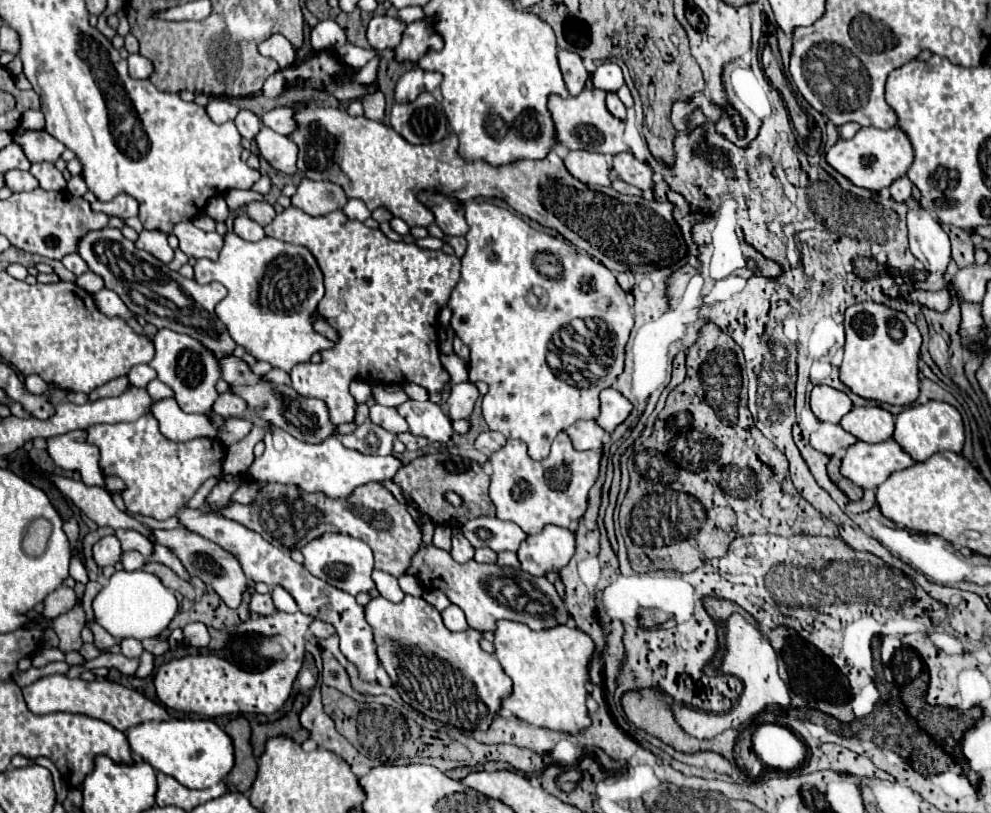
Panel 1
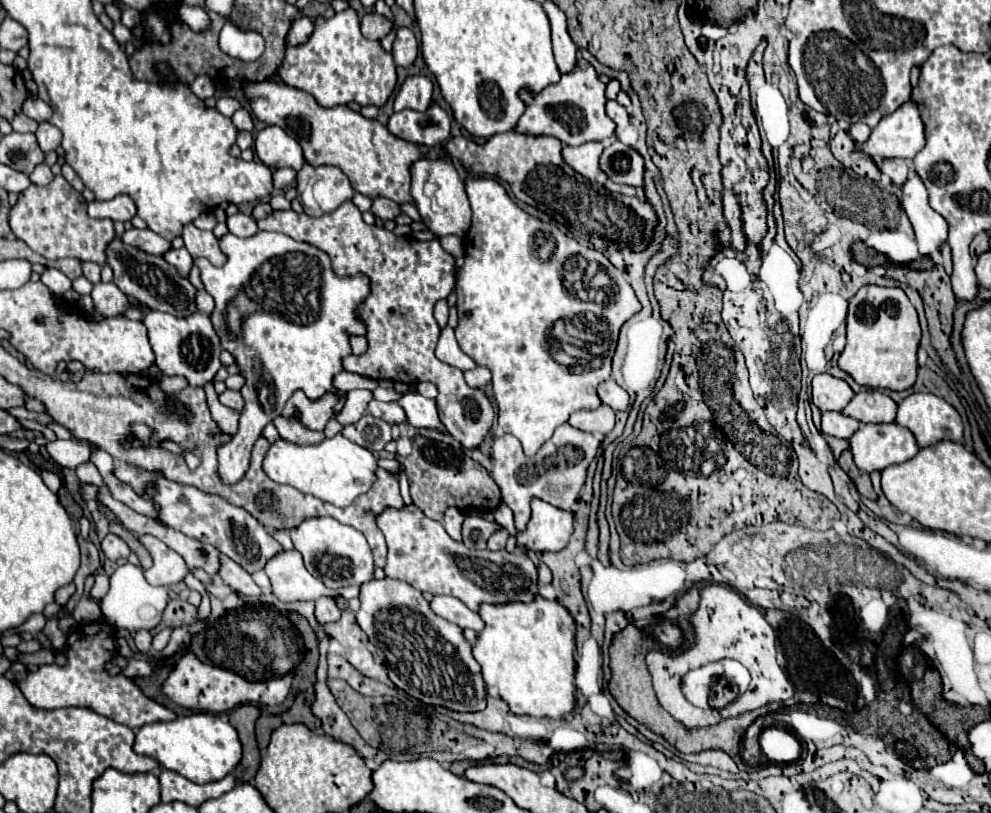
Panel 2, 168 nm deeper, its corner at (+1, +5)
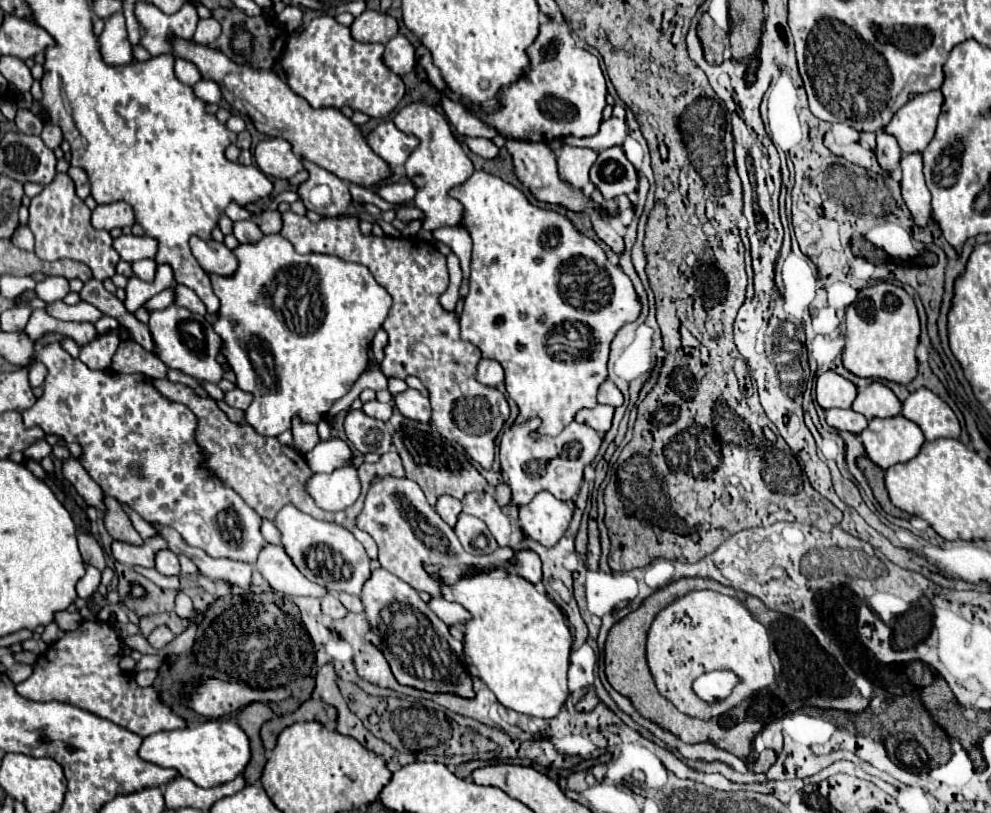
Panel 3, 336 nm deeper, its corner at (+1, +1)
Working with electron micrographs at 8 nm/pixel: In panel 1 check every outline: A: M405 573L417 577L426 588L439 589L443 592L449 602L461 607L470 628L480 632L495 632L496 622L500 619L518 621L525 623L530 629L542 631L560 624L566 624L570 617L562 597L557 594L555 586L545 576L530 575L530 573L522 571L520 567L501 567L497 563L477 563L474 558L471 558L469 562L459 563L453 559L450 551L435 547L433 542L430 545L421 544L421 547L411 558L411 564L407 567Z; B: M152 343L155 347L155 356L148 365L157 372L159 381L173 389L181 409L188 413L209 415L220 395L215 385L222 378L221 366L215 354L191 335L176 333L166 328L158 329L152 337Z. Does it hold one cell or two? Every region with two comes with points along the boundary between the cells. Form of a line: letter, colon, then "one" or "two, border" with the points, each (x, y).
A: one
B: one

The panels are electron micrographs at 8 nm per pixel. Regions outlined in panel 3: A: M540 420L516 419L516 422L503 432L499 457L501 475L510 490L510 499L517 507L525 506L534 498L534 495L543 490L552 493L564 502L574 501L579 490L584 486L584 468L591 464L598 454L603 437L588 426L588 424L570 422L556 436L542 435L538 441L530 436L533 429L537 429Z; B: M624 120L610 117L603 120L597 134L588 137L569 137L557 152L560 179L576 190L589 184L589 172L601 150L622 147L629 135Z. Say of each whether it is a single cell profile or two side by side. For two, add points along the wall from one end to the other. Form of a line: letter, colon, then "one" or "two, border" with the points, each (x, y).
A: one
B: two, border (567, 140), (570, 144), (584, 146), (598, 152)

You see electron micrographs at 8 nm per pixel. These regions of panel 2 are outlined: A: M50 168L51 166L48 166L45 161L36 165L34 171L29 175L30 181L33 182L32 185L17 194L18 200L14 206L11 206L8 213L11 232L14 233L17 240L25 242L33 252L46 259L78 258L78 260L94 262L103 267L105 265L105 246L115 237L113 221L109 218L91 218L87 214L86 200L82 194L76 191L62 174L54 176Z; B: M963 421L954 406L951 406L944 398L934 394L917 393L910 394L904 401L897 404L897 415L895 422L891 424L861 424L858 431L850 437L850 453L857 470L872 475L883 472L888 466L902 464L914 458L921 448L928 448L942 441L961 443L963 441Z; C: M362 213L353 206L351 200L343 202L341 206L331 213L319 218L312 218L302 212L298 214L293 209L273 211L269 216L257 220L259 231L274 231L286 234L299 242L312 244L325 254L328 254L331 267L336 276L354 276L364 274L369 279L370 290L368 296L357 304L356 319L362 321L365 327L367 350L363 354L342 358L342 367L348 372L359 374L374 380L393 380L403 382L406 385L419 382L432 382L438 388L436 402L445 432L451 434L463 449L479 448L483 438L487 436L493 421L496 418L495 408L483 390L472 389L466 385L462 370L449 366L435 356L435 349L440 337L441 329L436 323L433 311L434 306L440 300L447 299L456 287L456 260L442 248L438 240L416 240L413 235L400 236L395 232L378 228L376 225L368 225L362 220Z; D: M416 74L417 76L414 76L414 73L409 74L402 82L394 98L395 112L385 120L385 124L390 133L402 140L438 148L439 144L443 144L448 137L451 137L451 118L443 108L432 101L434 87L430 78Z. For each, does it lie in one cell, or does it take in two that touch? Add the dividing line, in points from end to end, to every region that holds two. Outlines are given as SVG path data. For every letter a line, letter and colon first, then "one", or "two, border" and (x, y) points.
A: two, border (55, 177), (45, 185), (40, 186), (32, 183)
B: two, border (894, 423), (905, 427), (913, 435), (919, 448)
C: one
D: two, border (431, 100), (423, 110), (405, 108), (395, 111)

